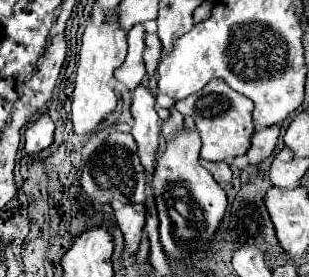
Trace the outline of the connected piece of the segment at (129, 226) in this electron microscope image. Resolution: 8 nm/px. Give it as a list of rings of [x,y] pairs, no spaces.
[[[129,204],[123,206],[121,210],[113,212],[113,218],[119,226],[119,230],[123,232],[123,240],[125,240],[125,248],[123,248],[123,258],[133,256],[137,252],[137,244],[141,240],[141,230],[145,226],[145,208],[143,204]]]

